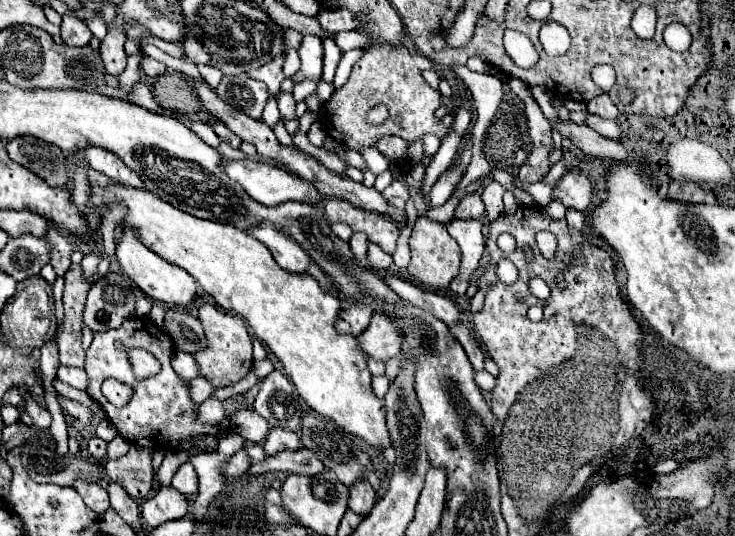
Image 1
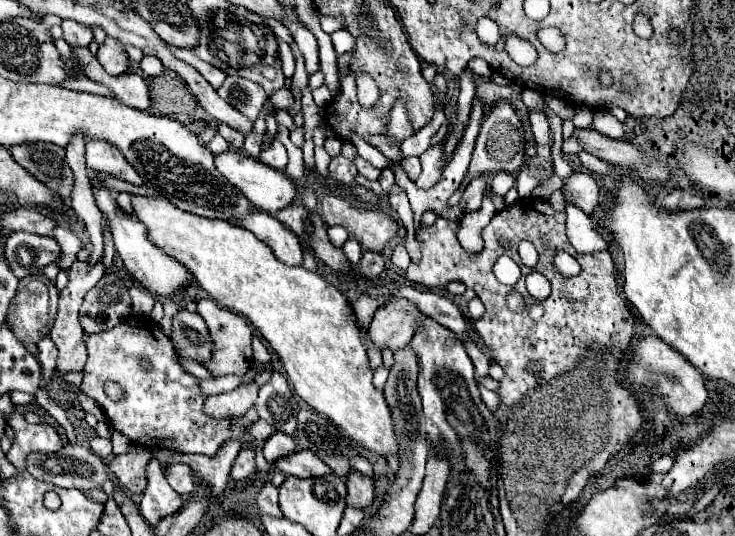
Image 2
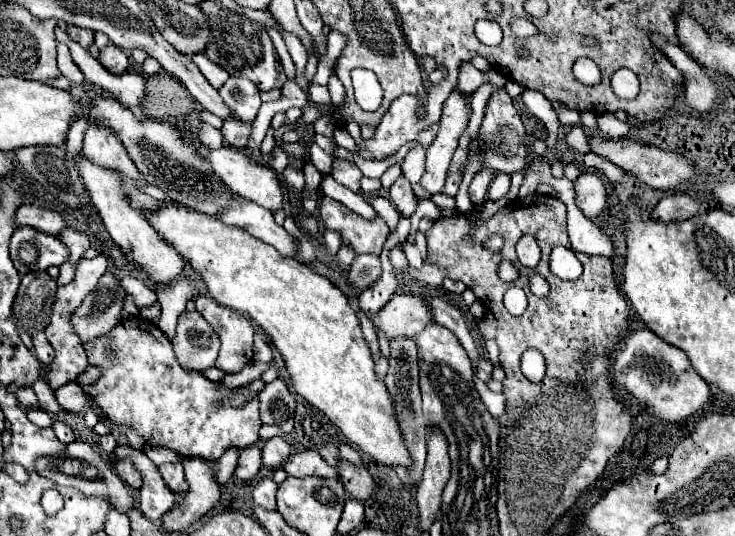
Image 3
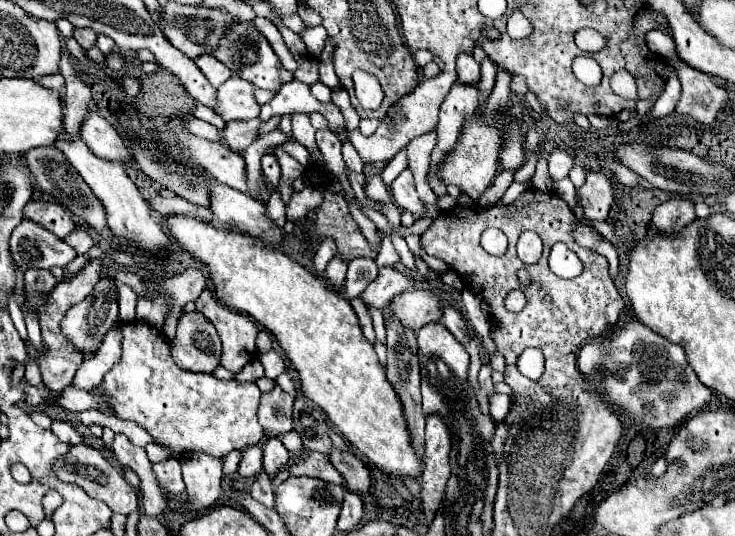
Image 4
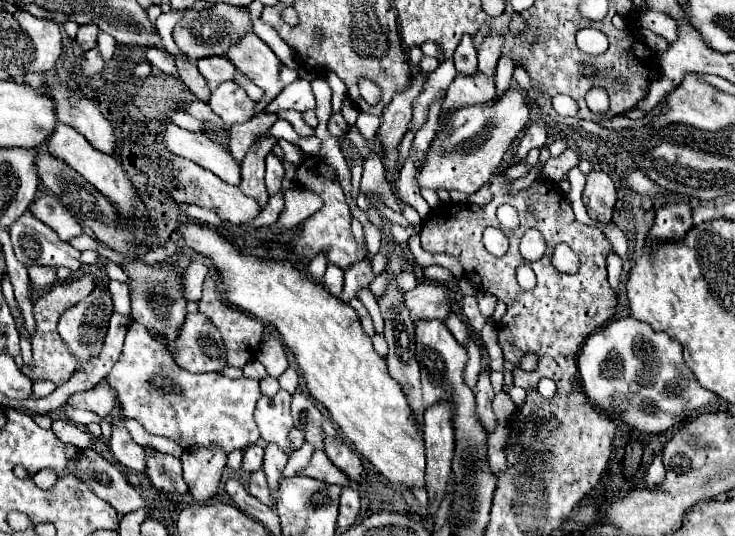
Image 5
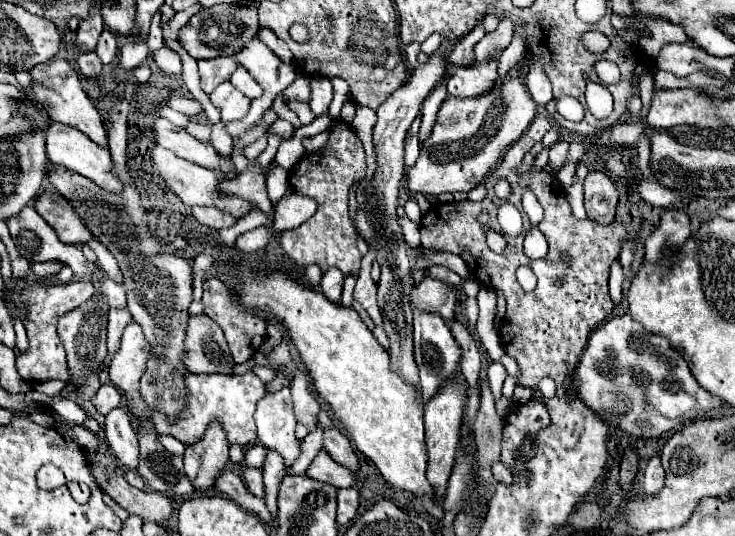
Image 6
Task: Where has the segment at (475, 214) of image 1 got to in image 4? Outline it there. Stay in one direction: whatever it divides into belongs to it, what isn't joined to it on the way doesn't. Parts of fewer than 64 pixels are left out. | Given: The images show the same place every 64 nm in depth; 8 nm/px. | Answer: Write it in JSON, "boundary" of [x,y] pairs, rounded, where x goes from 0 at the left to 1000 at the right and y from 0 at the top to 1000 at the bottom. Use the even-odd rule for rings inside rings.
{"boundary":[[[642,216],[634,228],[634,235],[620,265],[620,276],[607,291],[604,306],[599,310],[601,336],[607,343],[620,343],[642,373],[650,373],[656,366],[656,358],[669,343],[675,317],[678,317],[678,310],[675,310],[675,280],[680,276],[678,250],[680,250],[680,243],[669,243],[669,235],[659,235],[659,220],[648,224],[648,216]]]}

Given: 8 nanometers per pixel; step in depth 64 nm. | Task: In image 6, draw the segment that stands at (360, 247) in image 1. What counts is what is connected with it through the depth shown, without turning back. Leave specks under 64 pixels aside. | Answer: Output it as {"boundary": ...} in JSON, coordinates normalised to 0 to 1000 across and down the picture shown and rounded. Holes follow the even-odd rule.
{"boundary":[[[449,500],[441,507],[438,515],[438,545],[452,560],[452,563],[463,563],[463,549],[465,549],[465,526],[468,526],[468,511],[460,500]]]}

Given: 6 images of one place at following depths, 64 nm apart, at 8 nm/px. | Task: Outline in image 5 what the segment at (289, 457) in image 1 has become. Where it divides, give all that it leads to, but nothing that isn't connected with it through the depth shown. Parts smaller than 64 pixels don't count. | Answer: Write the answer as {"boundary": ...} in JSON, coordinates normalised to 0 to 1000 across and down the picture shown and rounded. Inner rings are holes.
{"boundary":[[[427,840],[422,862],[416,873],[411,873],[405,884],[411,888],[419,888],[419,892],[430,892],[430,896],[438,896],[444,903],[460,903],[465,910],[471,910],[476,903],[473,888],[460,877],[446,854],[444,854],[444,843],[441,840]]]}

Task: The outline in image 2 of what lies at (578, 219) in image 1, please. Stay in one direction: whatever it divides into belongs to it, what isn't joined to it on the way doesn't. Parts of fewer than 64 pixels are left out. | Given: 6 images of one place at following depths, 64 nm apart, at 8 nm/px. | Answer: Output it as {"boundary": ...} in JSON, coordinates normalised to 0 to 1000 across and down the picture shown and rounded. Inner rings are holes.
{"boundary":[[[770,381],[770,433],[776,444],[776,455],[786,470],[814,470],[824,466],[822,444],[811,433],[811,422],[805,418],[803,403],[797,403],[789,388]]]}

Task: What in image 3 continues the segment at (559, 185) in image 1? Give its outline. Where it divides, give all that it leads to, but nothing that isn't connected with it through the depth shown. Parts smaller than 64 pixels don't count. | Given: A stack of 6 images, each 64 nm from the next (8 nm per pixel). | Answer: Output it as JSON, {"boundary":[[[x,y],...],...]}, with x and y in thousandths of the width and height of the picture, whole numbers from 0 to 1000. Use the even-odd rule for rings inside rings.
{"boundary":[[[797,321],[781,336],[784,384],[797,407],[811,407],[824,388],[824,351],[822,340],[808,325]]]}

